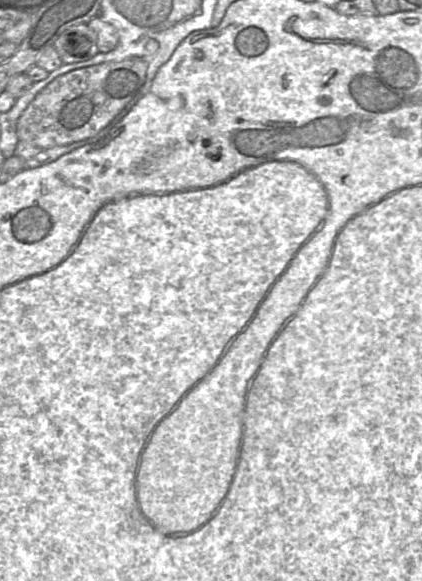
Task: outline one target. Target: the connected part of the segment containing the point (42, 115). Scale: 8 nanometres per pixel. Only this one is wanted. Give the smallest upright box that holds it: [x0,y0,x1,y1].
[17,58,147,148]

